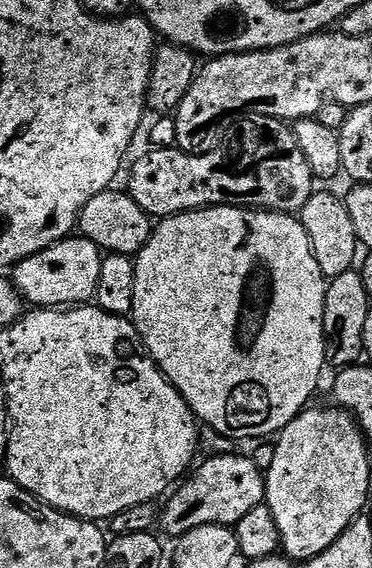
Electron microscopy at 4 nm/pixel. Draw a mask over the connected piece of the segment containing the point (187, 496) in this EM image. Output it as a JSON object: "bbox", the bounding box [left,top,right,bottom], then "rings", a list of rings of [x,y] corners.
{"bbox":[161,455,267,538],"rings":[[[250,455],[211,456],[201,464],[170,493],[171,501],[164,512],[162,509],[161,528],[163,524],[171,538],[184,536],[189,530],[197,530],[197,526],[234,526],[249,514],[249,510],[264,503],[267,494],[265,474]]]}

